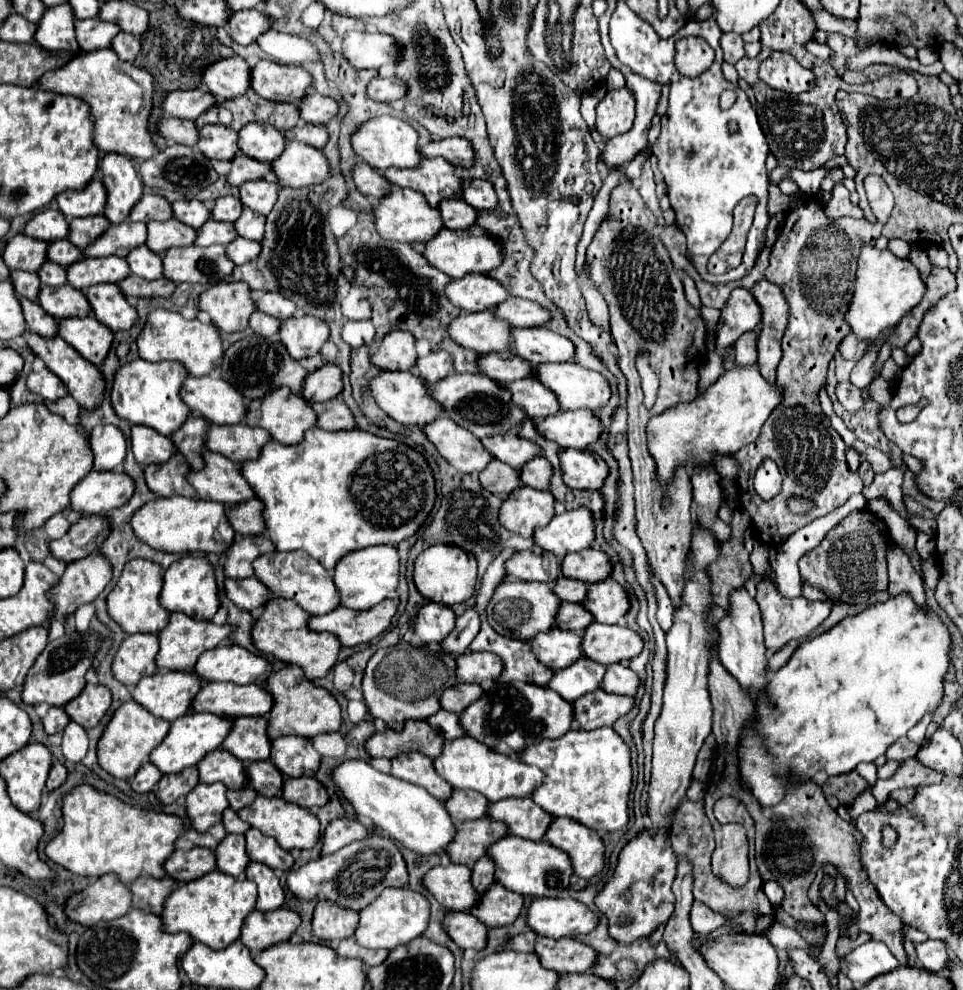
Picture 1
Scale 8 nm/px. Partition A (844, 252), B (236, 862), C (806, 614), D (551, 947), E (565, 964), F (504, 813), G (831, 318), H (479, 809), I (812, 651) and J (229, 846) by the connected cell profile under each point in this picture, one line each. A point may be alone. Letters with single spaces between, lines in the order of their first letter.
A G
B J
C
D E
F
H
I

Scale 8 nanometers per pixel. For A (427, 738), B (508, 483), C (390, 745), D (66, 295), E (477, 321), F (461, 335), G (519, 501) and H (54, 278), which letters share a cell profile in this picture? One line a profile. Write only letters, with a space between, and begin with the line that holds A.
A C
B
D
E F
G
H

